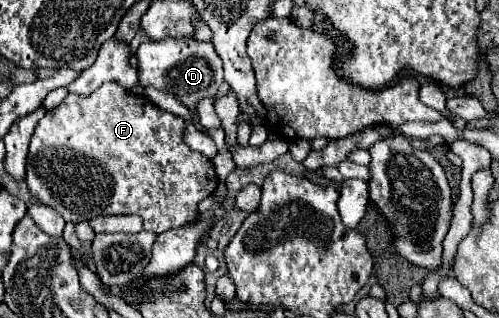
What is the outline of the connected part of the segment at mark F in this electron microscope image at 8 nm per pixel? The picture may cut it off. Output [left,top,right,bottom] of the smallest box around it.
[26,83,218,235]

